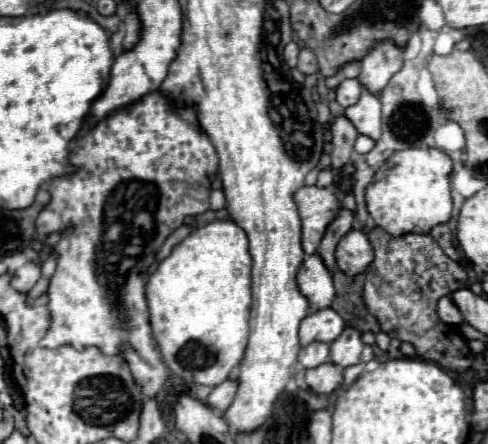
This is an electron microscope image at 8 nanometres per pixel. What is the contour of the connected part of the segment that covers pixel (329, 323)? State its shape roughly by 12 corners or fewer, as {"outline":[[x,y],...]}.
{"outline":[[335,310],[307,314],[299,328],[301,348],[333,342],[343,332]]}

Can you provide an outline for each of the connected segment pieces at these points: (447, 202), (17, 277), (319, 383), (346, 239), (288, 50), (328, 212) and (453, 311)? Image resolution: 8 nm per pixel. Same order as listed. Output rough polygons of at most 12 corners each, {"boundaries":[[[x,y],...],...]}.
{"boundaries":[[[393,154],[367,186],[367,210],[391,236],[451,218],[451,158]],[[27,262],[11,274],[17,292],[29,292],[39,278],[39,266]],[[331,362],[305,370],[315,394],[329,396],[343,382],[343,368]],[[347,232],[337,244],[337,268],[349,276],[373,262],[369,238]],[[295,42],[285,46],[283,58],[289,68],[297,66],[299,46]],[[303,186],[295,194],[301,244],[315,254],[341,200],[333,188]],[[441,298],[437,312],[445,324],[463,324],[451,298]]]}

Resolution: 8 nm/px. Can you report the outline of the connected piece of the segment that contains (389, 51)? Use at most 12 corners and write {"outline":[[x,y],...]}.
{"outline":[[383,42],[361,60],[357,78],[379,94],[405,50]]}

